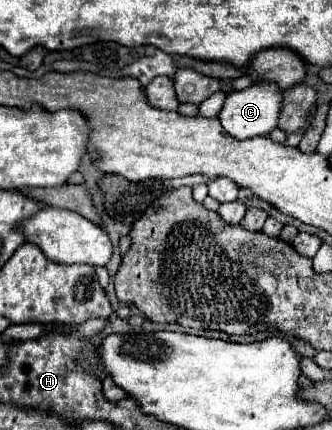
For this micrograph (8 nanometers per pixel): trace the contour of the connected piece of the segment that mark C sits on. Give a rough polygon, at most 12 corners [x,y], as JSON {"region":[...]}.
{"region":[[255,84],[229,92],[219,112],[237,140],[277,126],[281,90]]}

